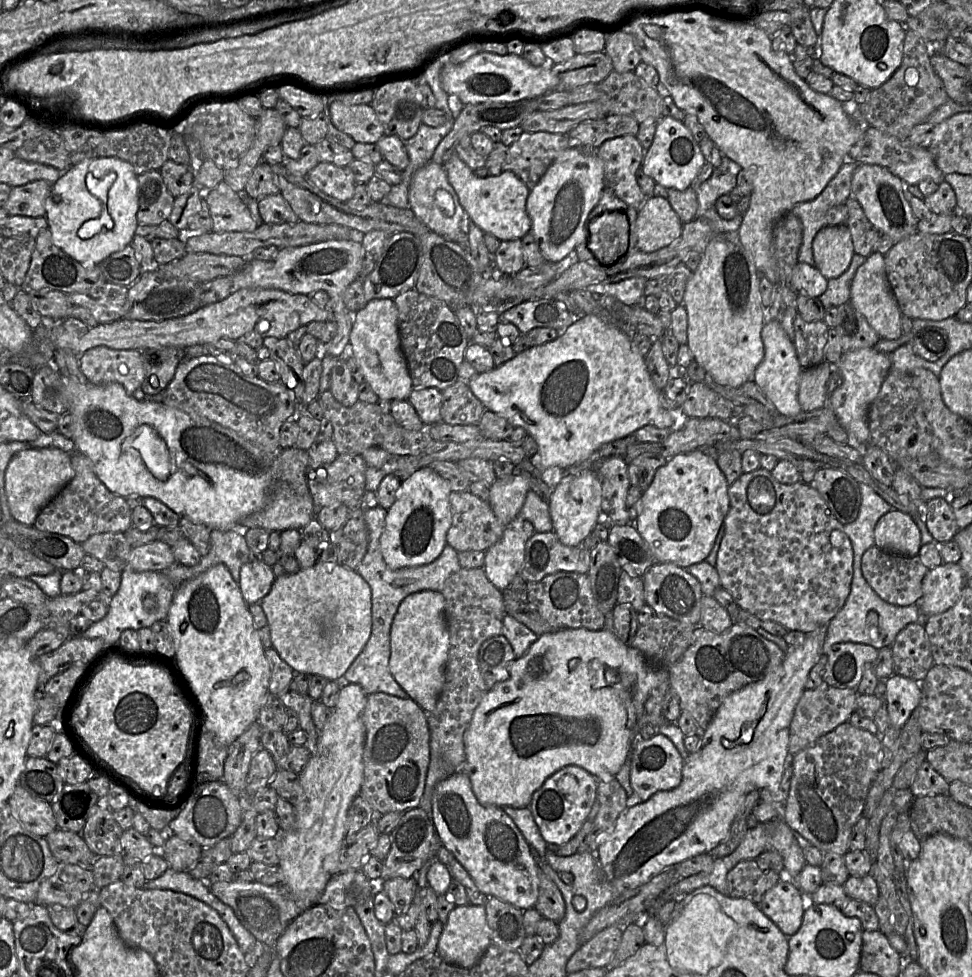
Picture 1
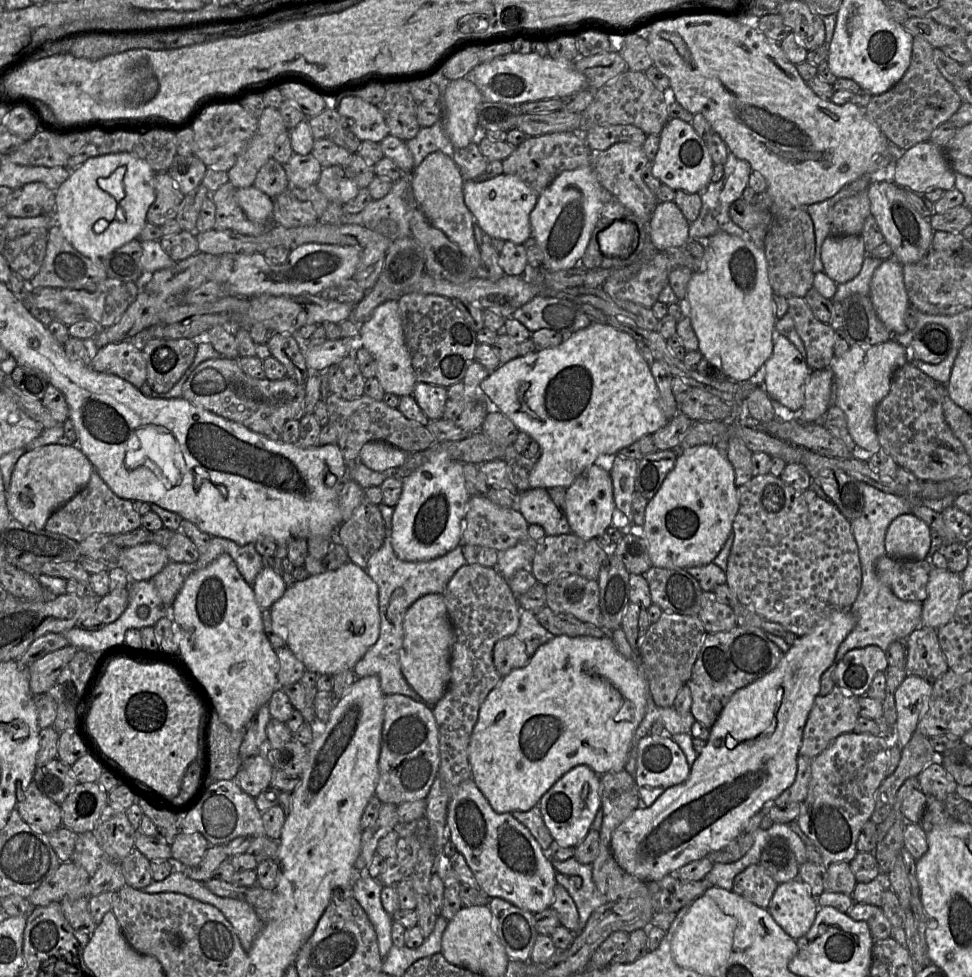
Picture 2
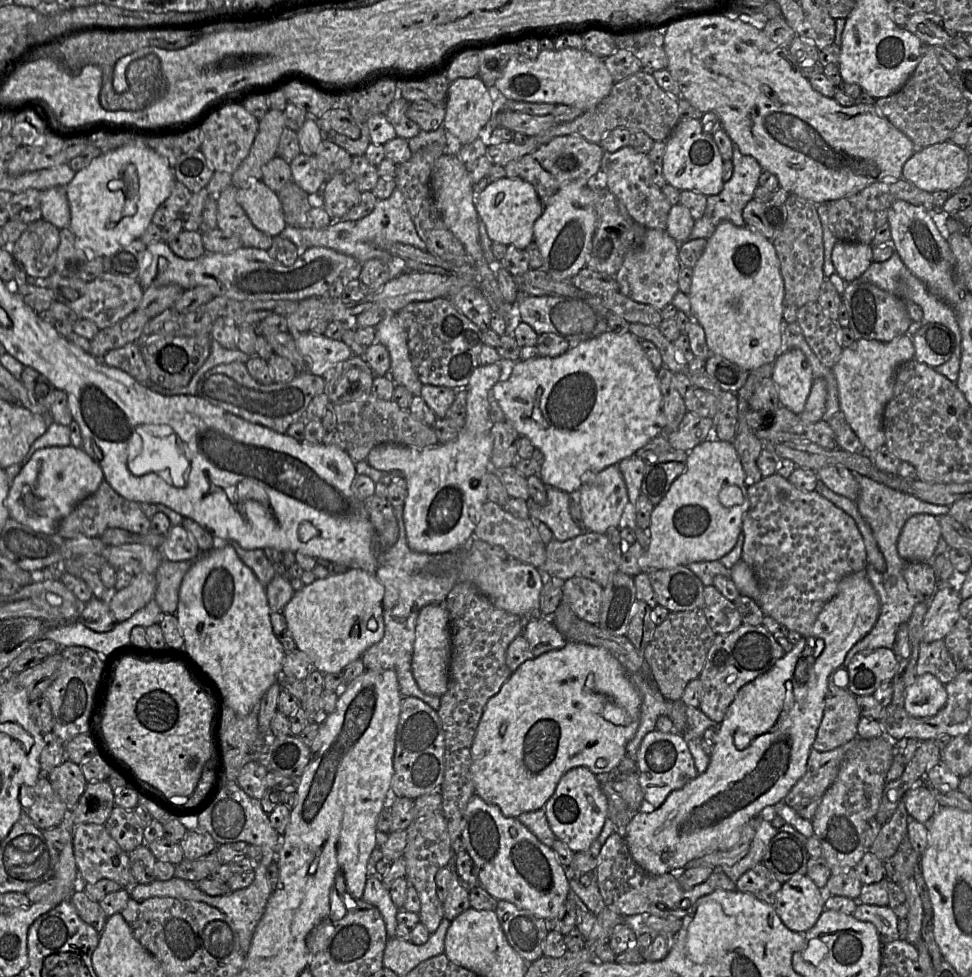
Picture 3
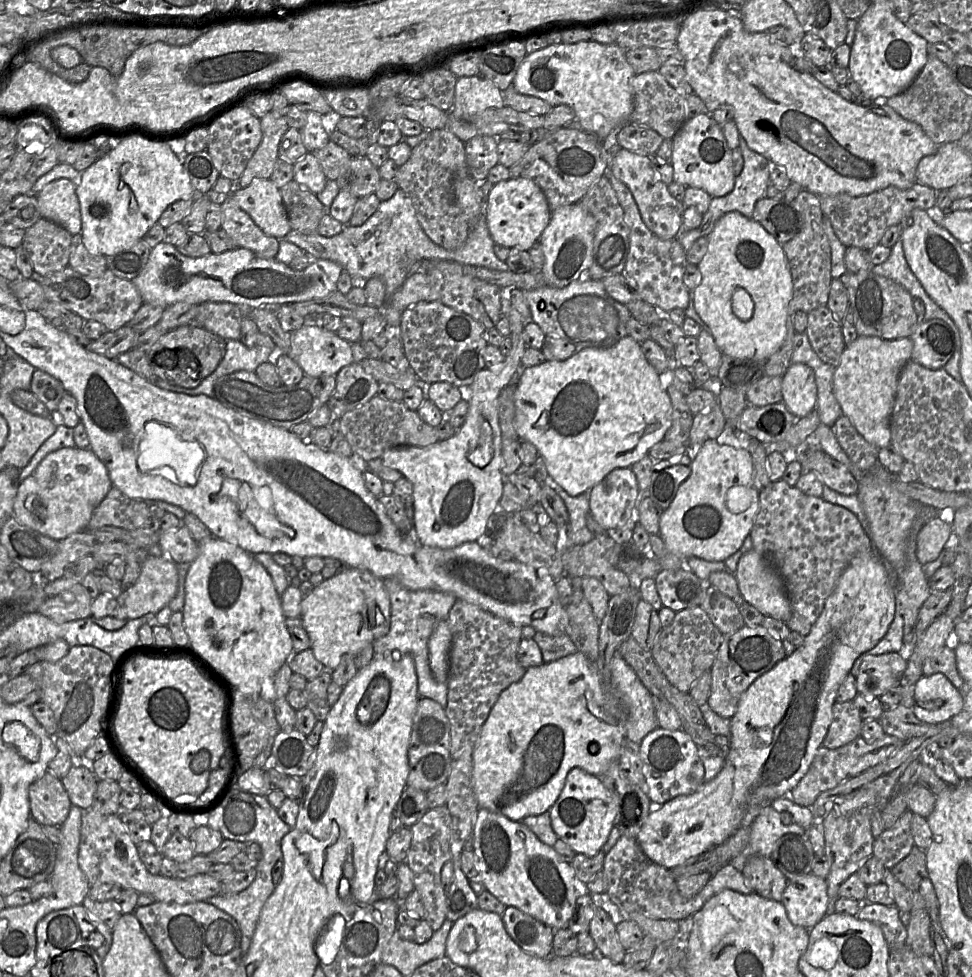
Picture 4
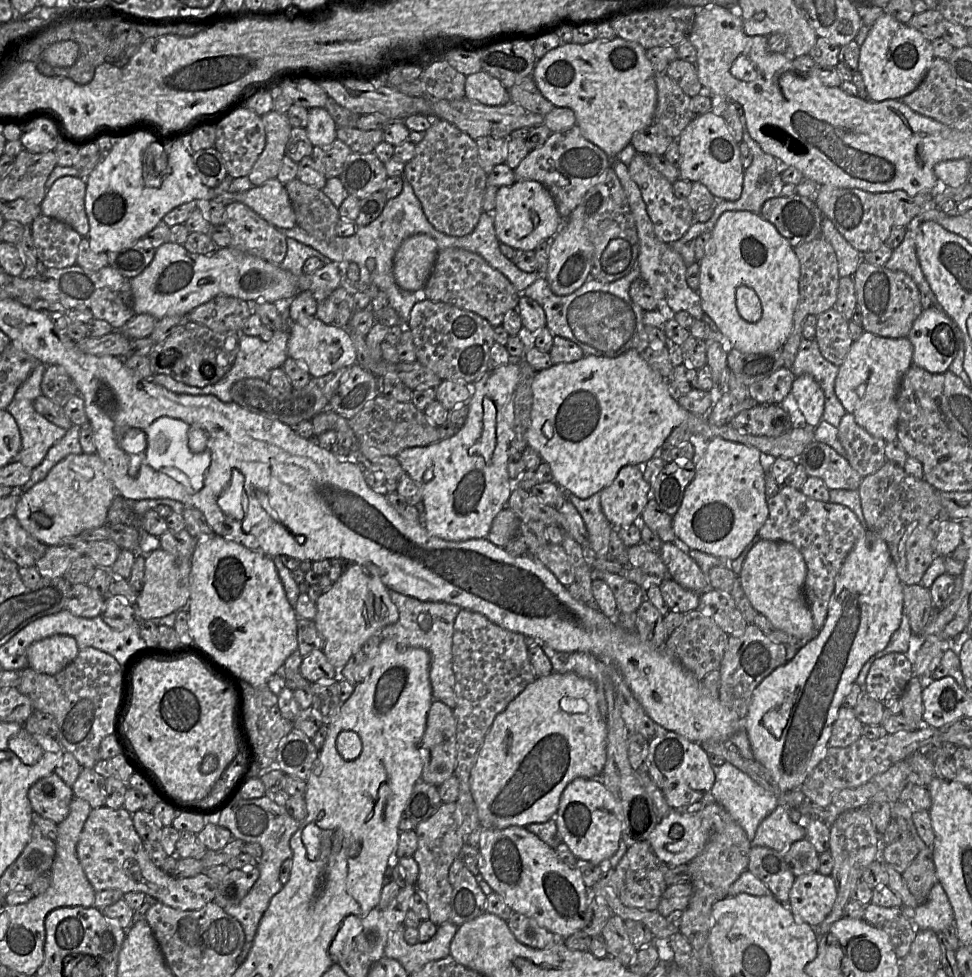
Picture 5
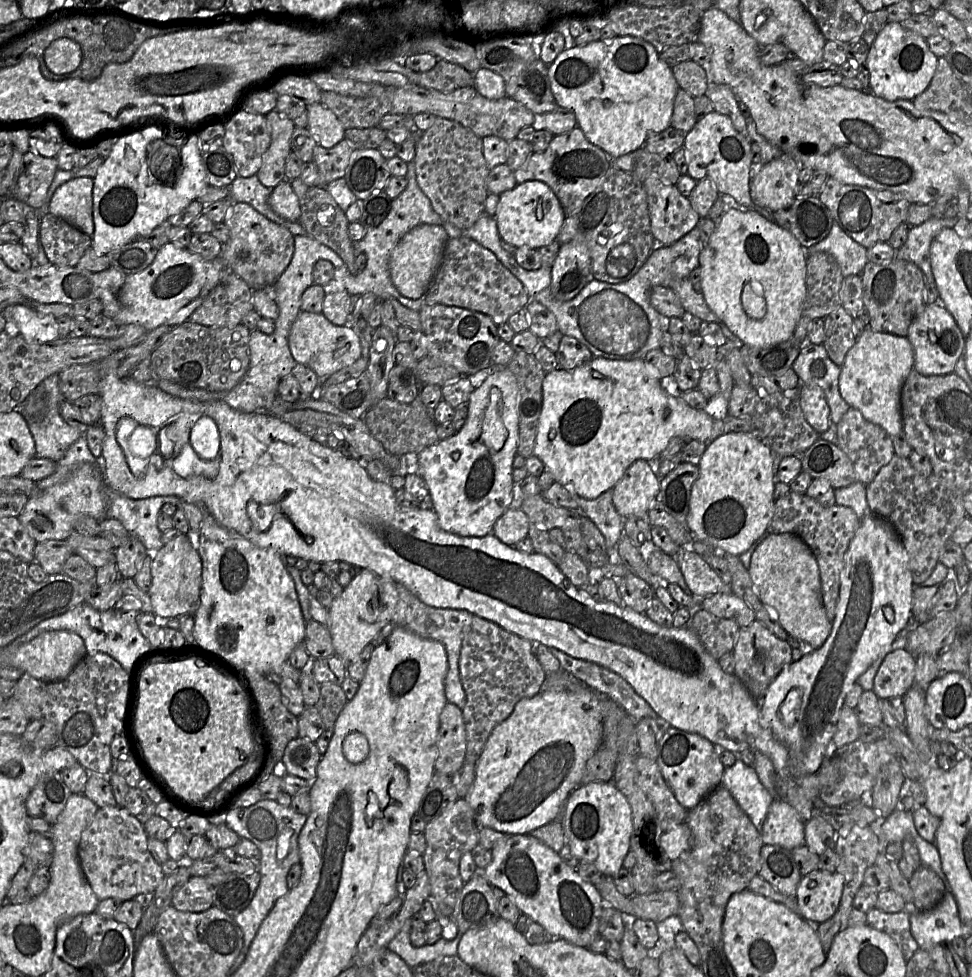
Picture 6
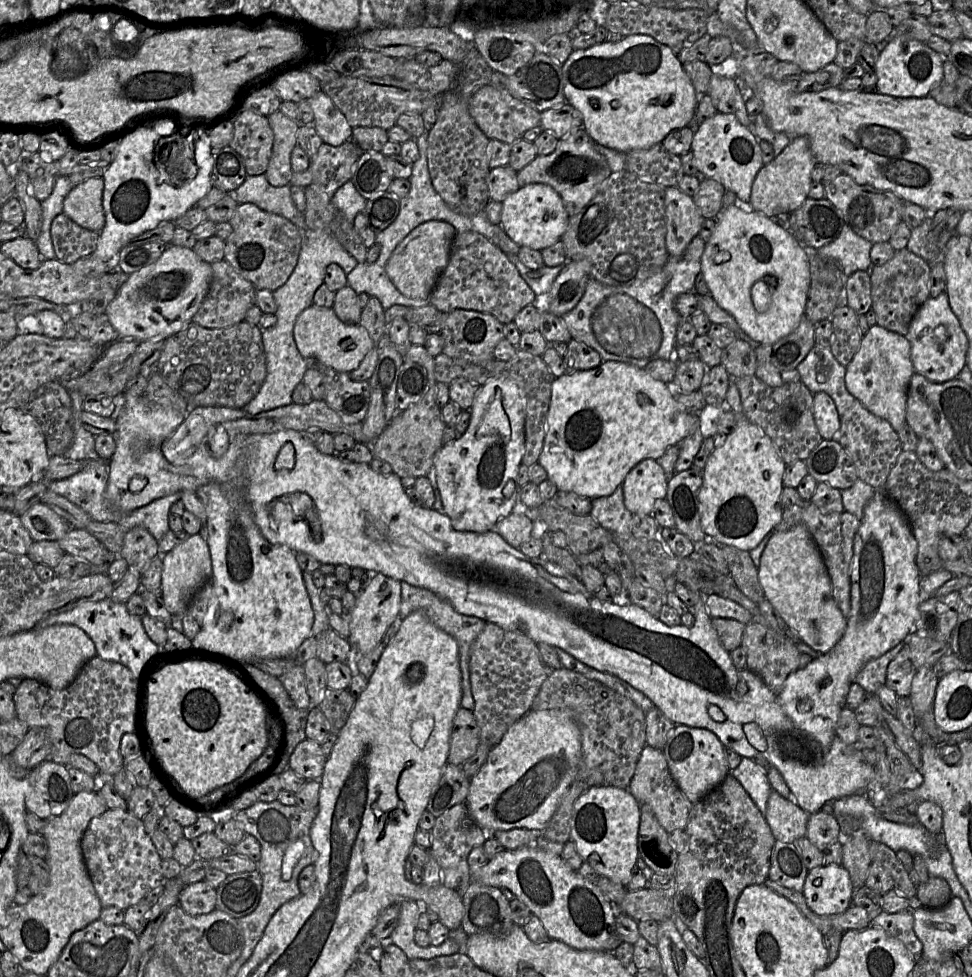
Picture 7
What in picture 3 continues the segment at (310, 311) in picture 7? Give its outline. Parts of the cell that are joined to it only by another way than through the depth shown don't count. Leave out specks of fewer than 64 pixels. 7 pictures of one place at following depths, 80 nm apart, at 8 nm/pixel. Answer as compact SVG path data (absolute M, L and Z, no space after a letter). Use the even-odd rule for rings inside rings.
M310 332L293 335L308 372L325 376L339 362L349 359L353 352L341 340L333 340Z

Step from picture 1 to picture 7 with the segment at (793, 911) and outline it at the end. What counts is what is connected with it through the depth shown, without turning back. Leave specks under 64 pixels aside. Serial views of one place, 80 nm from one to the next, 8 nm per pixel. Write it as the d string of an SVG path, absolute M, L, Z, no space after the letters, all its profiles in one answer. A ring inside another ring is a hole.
M841 865L809 870L802 891L808 907L817 915L841 914L852 905L855 889Z

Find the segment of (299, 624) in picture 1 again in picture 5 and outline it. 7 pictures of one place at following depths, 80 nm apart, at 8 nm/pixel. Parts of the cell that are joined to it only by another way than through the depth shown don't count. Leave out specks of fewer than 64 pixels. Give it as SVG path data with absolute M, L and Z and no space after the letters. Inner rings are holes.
M357 564L349 565L330 589L321 594L316 607L313 622L324 641L322 652L337 670L361 649L368 638L379 634L398 619L398 610L391 600L390 591L376 575L375 569Z

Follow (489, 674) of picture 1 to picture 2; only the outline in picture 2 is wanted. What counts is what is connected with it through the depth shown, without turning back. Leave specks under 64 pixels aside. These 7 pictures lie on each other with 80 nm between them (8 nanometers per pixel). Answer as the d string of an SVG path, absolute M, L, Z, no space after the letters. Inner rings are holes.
M514 635L499 640L493 648L493 663L502 678L524 666L529 658L525 644Z

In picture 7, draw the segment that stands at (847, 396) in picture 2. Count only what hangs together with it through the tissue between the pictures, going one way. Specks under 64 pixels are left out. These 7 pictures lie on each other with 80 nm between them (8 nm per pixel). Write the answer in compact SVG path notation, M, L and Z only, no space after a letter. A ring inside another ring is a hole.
M873 325L862 336L857 352L846 366L845 385L869 412L888 421L897 432L906 421L907 393L914 372L907 337Z

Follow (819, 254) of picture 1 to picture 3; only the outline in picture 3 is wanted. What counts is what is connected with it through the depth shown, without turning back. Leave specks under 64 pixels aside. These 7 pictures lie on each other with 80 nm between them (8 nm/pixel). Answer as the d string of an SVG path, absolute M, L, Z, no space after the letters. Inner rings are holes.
M838 241L831 254L835 273L845 282L859 279L872 263L872 246Z

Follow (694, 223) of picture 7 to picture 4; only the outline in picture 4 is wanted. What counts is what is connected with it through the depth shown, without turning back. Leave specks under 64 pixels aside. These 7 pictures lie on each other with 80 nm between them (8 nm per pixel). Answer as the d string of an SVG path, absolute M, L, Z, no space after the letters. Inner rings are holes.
M619 149L609 157L610 172L631 191L645 225L659 238L678 238L682 232L682 216L686 206L675 199L668 190L658 171L651 163L650 156L626 149Z

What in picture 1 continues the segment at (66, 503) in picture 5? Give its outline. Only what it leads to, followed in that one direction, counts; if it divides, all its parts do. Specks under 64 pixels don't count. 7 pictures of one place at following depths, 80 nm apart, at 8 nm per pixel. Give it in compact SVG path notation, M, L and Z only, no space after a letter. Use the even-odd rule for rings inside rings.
M29 448L18 452L5 471L5 492L13 519L33 526L41 509L74 477L71 457L59 448Z

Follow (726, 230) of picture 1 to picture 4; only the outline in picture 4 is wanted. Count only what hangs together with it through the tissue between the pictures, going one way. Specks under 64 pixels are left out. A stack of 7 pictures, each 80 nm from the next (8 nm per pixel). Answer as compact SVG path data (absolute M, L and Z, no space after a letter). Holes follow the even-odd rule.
M740 136L738 148L743 157L743 168L736 177L733 190L723 197L713 197L706 213L703 215L701 224L692 230L682 231L678 237L683 249L688 251L693 243L702 236L709 236L719 218L727 212L736 211L744 216L751 218L756 202L764 197L765 191L769 186L769 175L772 164L761 154L751 150L746 141Z

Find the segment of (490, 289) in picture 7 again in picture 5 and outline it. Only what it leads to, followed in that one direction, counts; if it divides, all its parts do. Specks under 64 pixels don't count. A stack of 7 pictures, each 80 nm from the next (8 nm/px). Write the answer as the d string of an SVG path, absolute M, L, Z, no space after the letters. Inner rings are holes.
M446 248L437 256L422 291L422 299L474 312L486 319L491 326L497 327L502 324L509 311L517 309L521 294L505 275L479 254L461 248Z

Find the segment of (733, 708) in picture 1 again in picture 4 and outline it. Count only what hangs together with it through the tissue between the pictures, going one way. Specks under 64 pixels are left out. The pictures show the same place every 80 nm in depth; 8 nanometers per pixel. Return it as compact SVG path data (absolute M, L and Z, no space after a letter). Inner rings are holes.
M874 549L872 551L860 553L850 561L838 578L832 593L827 598L821 615L812 626L809 634L804 636L802 645L796 648L793 654L785 657L771 670L757 678L741 695L736 713L730 719L729 749L724 756L724 764L720 772L711 781L705 782L696 792L690 795L677 796L667 801L660 809L651 812L647 817L637 835L636 842L651 861L671 870L683 864L689 858L697 857L723 844L740 826L750 826L763 806L770 805L770 803L776 799L788 797L790 792L806 775L818 749L822 747L823 740L833 720L832 709L835 702L837 702L837 692L840 685L850 674L856 660L877 645L887 633L895 616L897 584L898 573L892 567L888 568L887 572L883 559Z

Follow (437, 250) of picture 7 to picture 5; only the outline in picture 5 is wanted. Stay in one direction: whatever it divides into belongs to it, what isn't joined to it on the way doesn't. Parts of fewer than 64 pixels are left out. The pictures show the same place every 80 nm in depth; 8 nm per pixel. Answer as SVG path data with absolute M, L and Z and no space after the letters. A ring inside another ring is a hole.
M416 234L405 239L393 261L397 285L410 292L422 292L439 252L436 241L426 234Z

